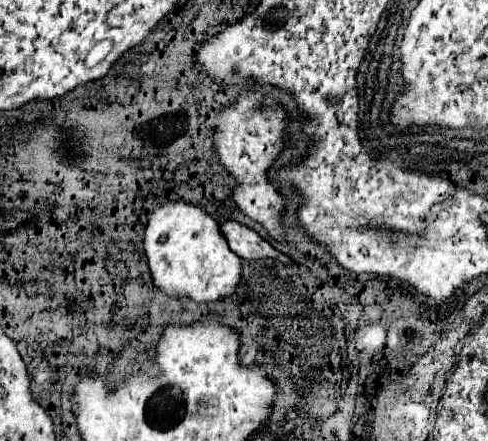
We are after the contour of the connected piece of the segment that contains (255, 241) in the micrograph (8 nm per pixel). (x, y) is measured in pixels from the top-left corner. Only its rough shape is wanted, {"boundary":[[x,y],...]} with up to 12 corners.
{"boundary":[[219,220],[229,248],[245,260],[291,258],[275,250],[255,230]]}

